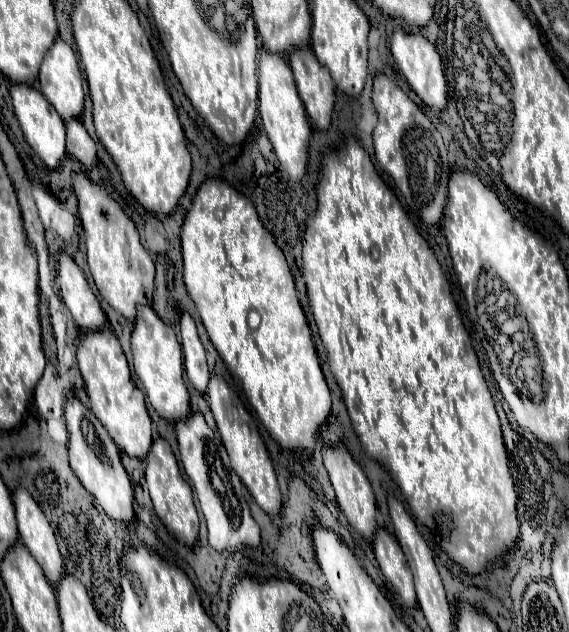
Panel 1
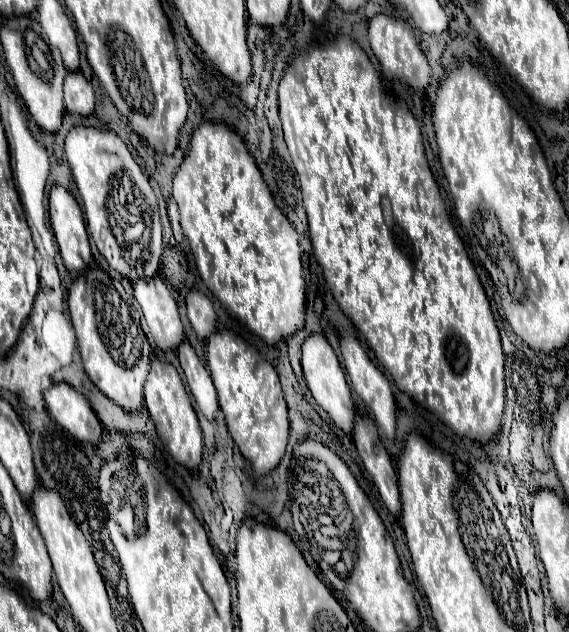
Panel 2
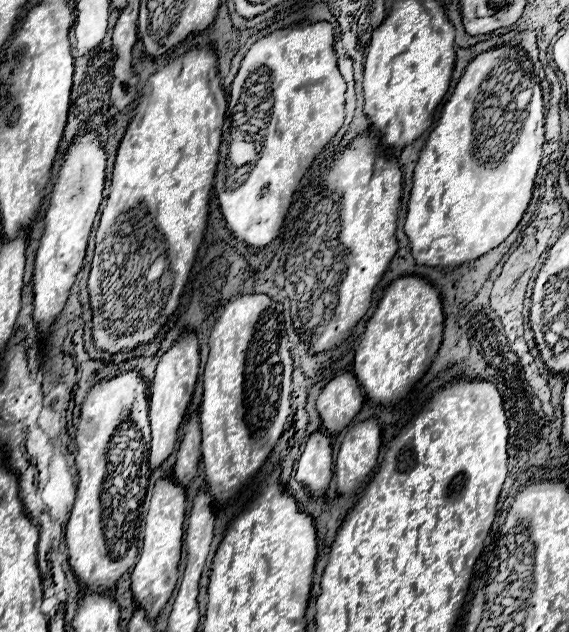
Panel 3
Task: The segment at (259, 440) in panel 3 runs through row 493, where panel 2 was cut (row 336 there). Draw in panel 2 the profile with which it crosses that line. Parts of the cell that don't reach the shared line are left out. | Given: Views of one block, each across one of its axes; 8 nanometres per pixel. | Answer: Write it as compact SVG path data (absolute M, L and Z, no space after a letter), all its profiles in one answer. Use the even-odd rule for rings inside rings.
M218 330L208 338L206 362L210 368L212 380L216 384L220 408L226 416L226 424L228 424L228 432L230 432L232 440L240 448L242 456L252 464L256 474L270 474L278 466L278 462L282 460L282 456L286 452L286 442L288 442L288 432L290 432L288 406L286 406L286 400L282 396L282 386L280 386L280 380L278 380L274 366L268 360L264 360L260 356L260 352L250 348L246 344L246 340L242 340L240 336L236 336L230 330Z

